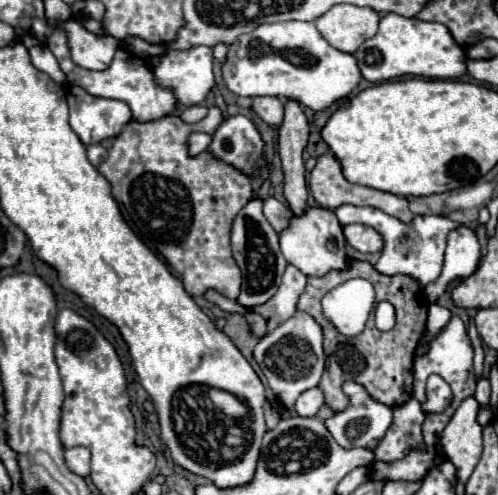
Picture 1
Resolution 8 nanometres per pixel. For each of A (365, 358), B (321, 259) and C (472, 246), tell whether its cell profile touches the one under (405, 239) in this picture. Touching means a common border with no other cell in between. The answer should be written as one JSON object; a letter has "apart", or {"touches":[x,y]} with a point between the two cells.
{"A":{"touches":[401,274]},"B":{"touches":[337,218]},"C":{"touches":[444,255]}}

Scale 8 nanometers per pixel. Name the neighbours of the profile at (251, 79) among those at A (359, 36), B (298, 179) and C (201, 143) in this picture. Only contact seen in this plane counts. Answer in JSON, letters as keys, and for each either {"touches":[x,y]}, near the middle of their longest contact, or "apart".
{"A":{"touches":[329,42]},"B":{"touches":[297,101]},"C":"apart"}

